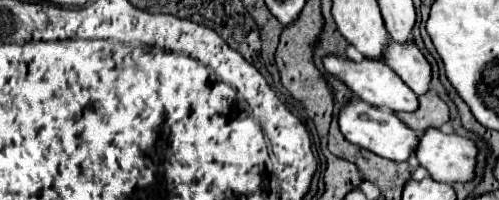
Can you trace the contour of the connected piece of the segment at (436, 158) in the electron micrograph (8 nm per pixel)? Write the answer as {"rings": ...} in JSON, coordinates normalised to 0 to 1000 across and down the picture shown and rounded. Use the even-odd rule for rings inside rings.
{"rings":[[[856,640],[832,740],[840,820],[876,910],[932,910],[948,900],[948,810],[956,740],[944,700],[916,670]]]}

